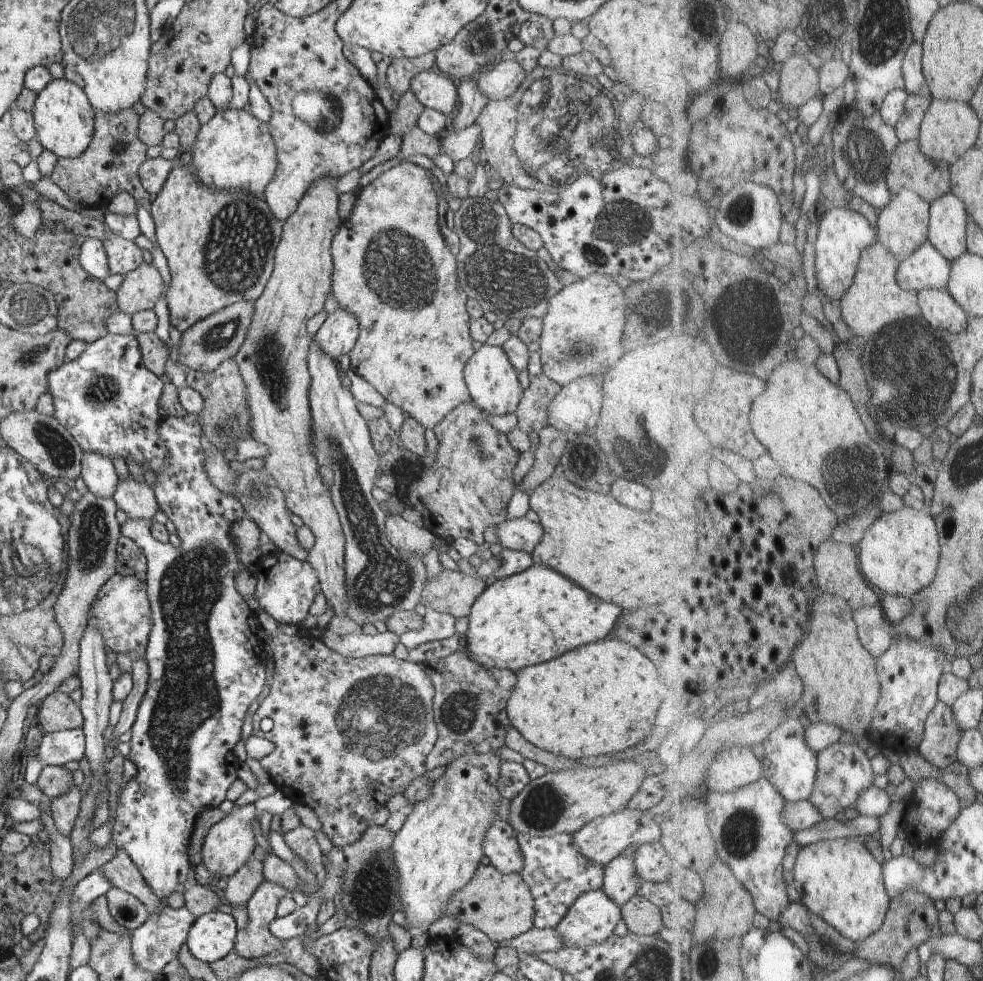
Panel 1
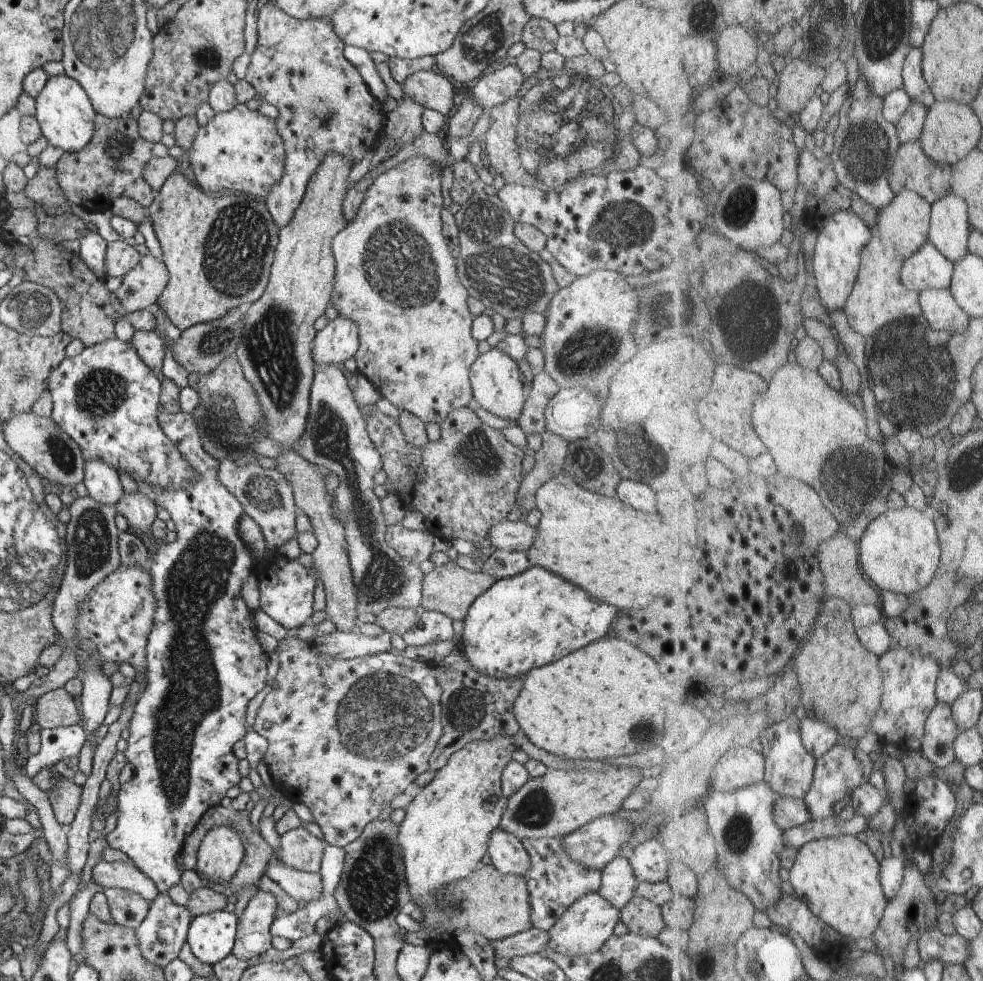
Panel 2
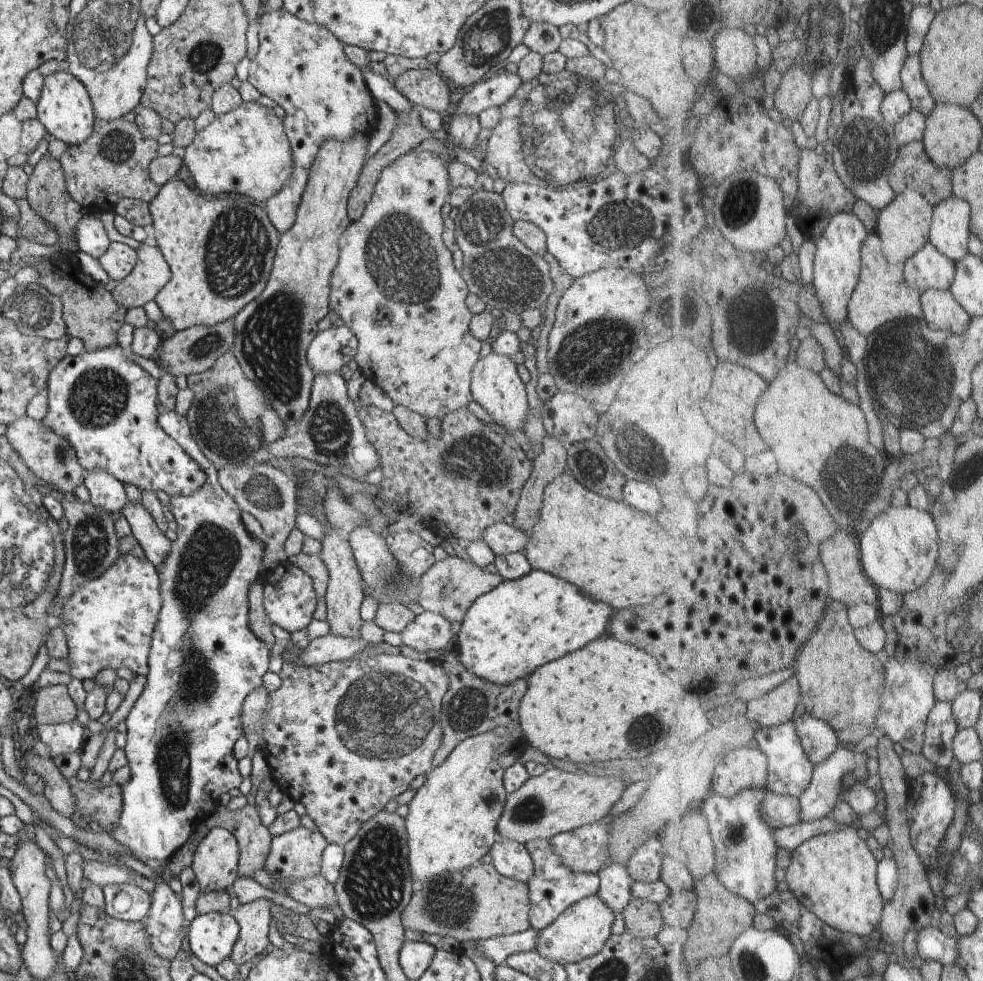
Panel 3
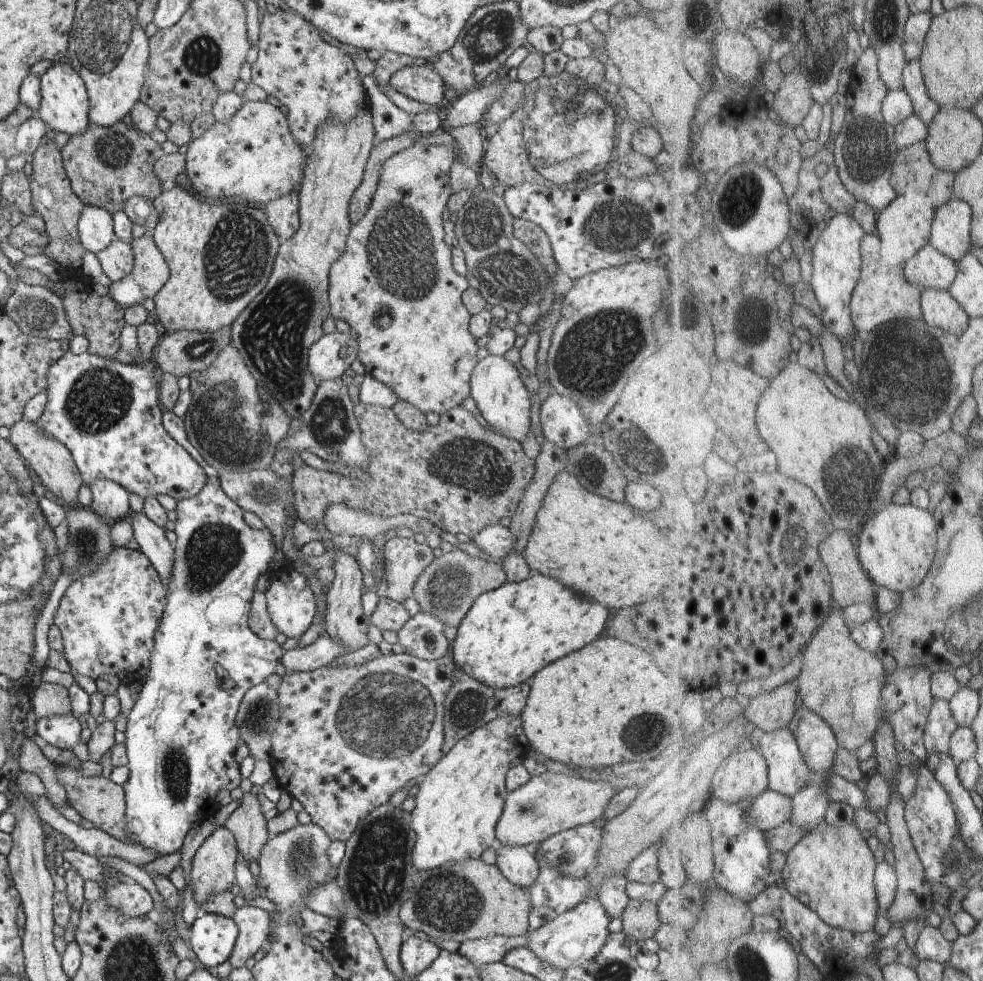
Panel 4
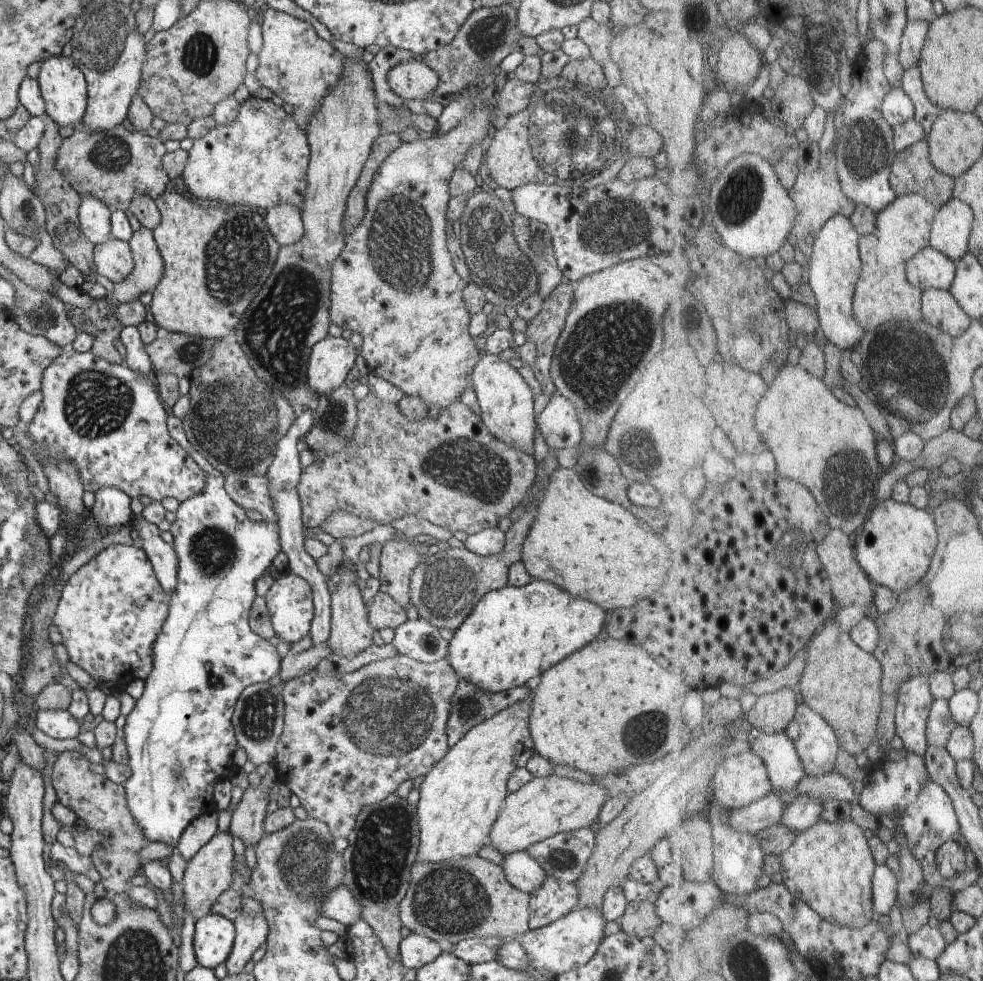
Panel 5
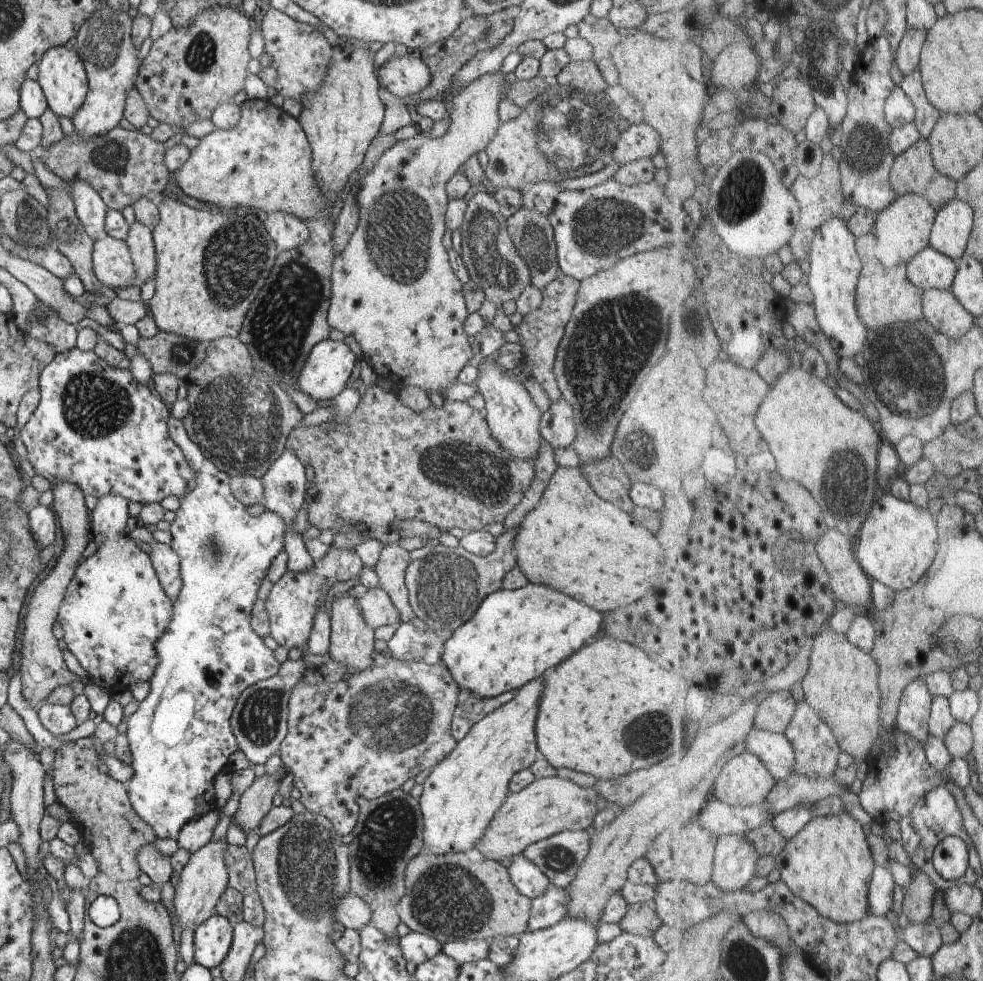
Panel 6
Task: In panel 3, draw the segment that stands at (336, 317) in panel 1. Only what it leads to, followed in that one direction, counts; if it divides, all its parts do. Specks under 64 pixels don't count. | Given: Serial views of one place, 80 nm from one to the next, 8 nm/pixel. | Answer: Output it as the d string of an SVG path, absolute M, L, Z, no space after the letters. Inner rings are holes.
M346 325L320 331L310 343L307 360L316 374L339 373L342 366L355 360L359 350L357 336Z

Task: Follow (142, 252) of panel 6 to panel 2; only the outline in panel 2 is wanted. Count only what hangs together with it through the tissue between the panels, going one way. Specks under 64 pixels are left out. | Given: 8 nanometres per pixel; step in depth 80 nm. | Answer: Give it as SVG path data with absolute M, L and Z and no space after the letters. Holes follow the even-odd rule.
M151 253L141 256L140 262L123 276L120 287L115 291L126 314L148 309L157 302L169 281L166 265Z

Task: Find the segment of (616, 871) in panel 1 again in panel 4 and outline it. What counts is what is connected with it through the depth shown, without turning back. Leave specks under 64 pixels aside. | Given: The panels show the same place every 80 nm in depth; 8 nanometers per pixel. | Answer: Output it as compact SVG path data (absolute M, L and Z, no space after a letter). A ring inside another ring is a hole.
M616 873L602 882L602 886L600 886L598 899L610 920L620 918L630 900L626 892L627 882L628 878L624 874Z

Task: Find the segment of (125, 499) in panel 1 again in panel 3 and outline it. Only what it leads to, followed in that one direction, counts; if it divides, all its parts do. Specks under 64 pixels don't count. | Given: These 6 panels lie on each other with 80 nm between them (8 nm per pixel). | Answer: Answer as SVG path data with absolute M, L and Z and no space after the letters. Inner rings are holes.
M128 501L121 510L128 520L133 537L142 547L145 557L157 568L171 551L171 541L158 528L156 521L144 505L134 505Z

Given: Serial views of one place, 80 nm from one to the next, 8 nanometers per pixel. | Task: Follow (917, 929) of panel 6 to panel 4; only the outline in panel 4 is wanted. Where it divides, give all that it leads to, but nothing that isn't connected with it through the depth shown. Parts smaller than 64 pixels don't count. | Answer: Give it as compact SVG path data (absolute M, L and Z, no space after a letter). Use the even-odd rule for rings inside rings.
M928 924L920 935L915 952L922 960L934 959L947 964L953 955L954 943L943 933L941 927Z

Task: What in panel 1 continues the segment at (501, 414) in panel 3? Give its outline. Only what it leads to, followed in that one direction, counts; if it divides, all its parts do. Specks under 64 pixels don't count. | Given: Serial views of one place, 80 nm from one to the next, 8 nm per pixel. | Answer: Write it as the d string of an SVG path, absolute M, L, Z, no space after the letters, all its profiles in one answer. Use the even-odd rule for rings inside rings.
M484 344L470 357L463 373L472 402L479 409L492 415L516 413L524 390L516 377L517 370L512 366L502 347Z

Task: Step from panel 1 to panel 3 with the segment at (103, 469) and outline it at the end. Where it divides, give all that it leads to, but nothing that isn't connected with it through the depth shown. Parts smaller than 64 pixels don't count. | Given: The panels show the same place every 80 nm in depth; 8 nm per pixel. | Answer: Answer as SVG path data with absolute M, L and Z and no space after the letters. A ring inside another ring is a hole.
M96 469L87 474L84 484L90 492L90 502L96 508L109 512L115 517L121 514L121 510L128 502L123 482L114 478L109 472Z

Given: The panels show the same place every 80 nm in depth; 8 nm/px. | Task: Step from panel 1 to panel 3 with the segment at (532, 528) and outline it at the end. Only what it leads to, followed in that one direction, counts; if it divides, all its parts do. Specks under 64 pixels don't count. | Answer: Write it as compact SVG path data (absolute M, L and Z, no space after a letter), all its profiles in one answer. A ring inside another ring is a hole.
M502 522L489 526L480 539L490 546L490 550L495 555L505 555L518 551L524 552L526 541L529 539L528 534L529 532L521 531L513 524Z

